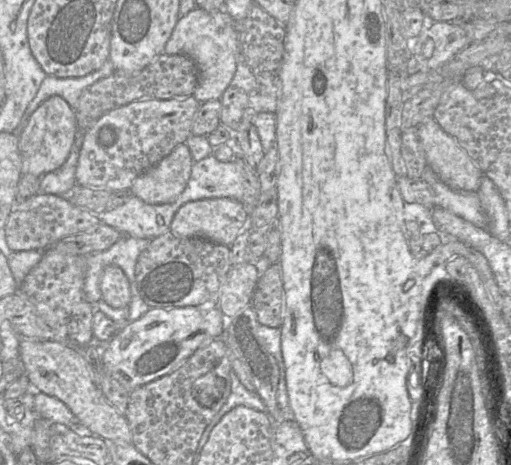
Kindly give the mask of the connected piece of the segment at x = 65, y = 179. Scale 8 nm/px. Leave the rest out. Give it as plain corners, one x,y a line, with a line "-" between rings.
77,128
74,143
66,161
58,169
41,176
40,192
38,193
67,196
74,189
77,185
75,174
84,132
82,129

